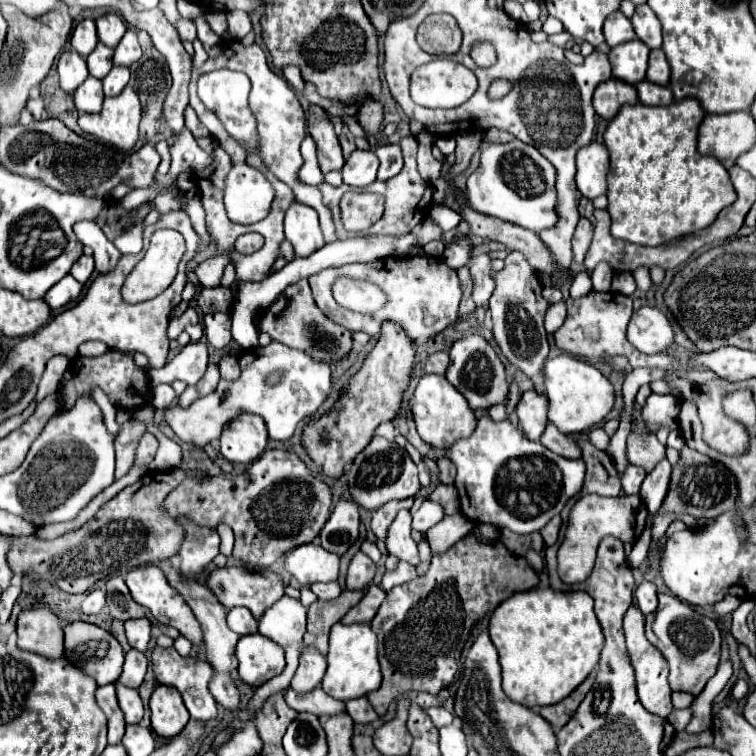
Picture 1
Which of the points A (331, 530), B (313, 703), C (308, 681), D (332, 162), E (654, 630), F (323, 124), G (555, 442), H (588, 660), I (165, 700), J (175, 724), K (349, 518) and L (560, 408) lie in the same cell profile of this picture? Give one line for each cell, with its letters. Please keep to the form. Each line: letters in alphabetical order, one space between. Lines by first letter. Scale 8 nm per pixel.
A K
B
C
D F
E
G
H
I J
L

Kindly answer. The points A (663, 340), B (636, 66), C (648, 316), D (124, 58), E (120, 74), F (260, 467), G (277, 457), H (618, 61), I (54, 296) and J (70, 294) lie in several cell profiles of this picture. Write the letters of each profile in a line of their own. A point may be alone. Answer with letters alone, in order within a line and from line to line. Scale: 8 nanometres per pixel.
A C
B H
D
E
F G
I J

